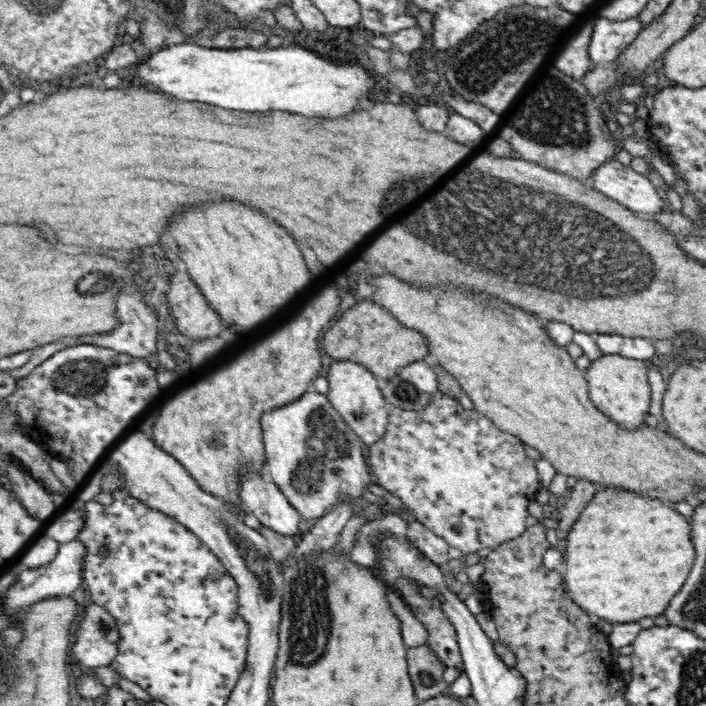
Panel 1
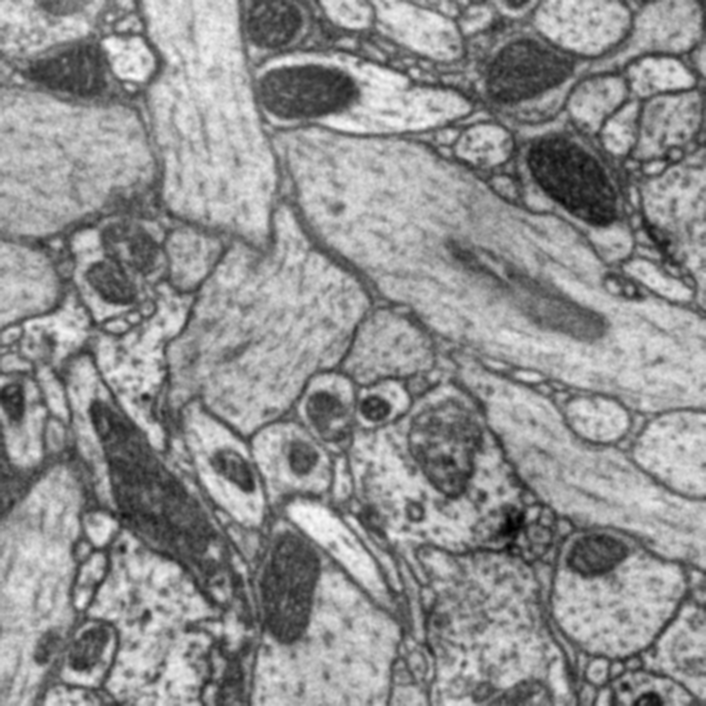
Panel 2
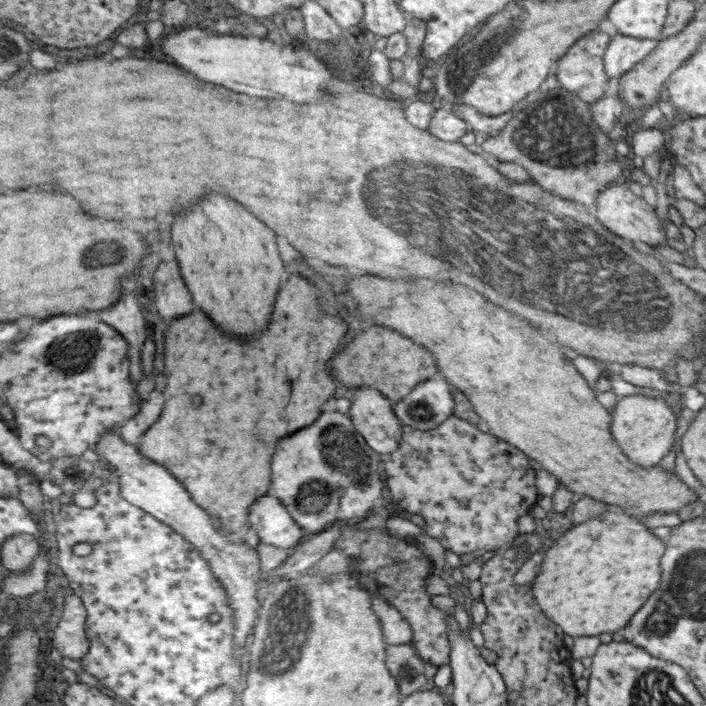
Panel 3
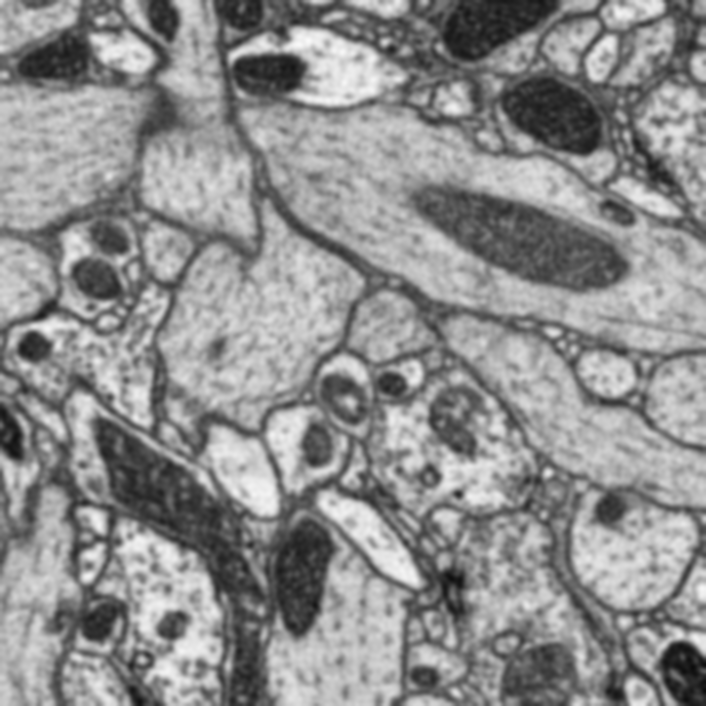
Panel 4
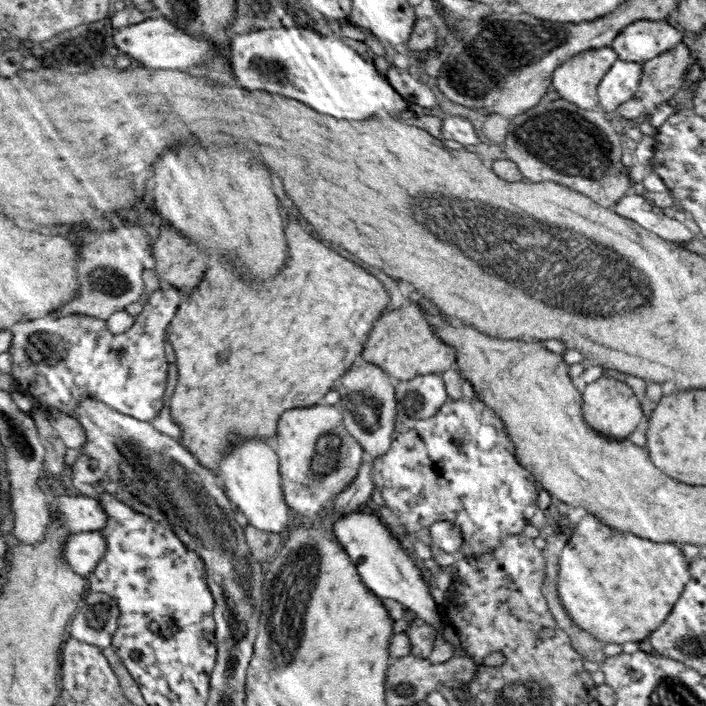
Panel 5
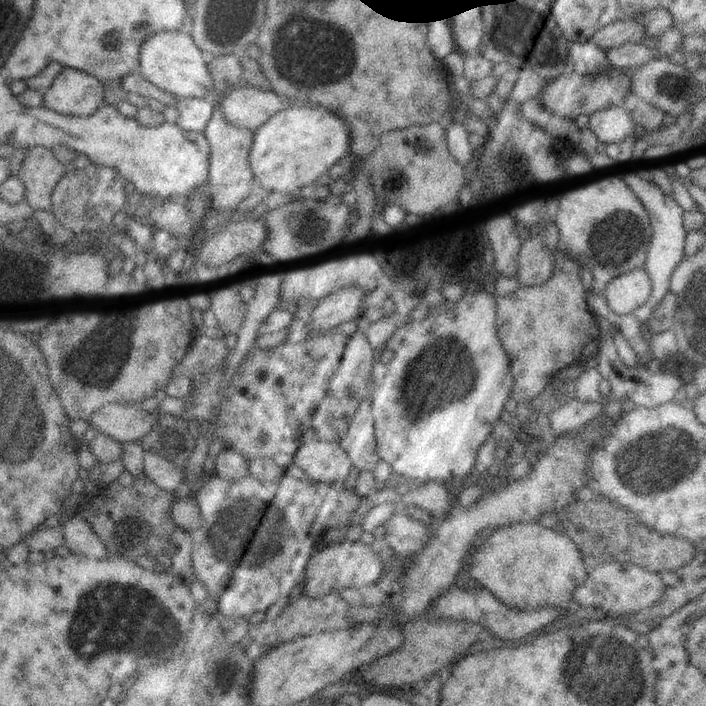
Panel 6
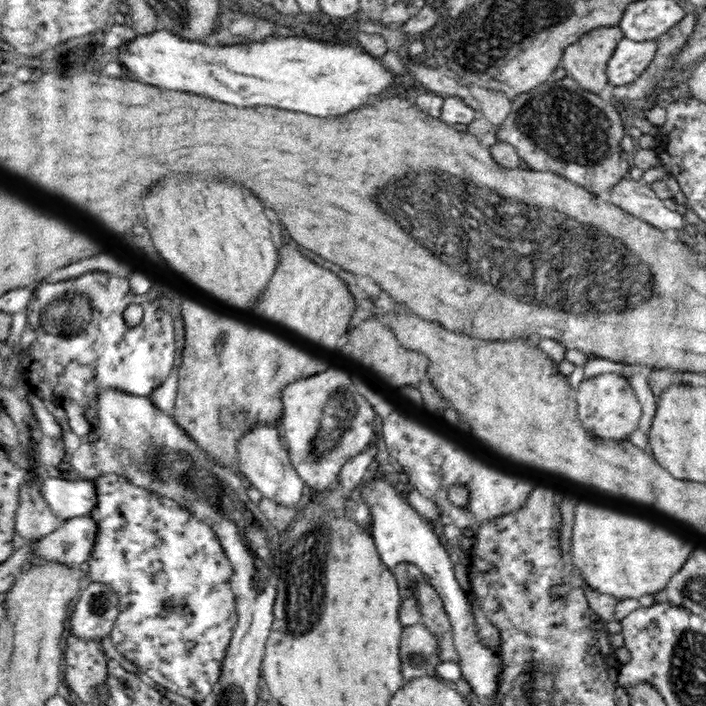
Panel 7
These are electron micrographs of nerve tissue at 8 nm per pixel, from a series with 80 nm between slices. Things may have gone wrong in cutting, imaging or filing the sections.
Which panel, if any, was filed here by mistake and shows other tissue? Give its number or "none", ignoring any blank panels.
6

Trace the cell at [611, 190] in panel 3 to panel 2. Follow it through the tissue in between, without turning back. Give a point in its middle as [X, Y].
[672, 289]

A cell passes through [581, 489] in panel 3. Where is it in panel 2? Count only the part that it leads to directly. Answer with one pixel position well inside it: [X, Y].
[594, 484]

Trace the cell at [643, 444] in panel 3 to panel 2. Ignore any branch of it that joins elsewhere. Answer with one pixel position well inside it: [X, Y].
[600, 418]

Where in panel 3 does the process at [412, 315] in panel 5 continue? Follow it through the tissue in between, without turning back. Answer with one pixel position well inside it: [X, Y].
[381, 357]

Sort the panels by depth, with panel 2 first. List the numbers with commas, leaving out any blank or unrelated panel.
2, 4, 5, 7, 1, 3

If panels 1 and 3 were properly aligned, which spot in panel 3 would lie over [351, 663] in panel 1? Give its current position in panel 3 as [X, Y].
[330, 663]

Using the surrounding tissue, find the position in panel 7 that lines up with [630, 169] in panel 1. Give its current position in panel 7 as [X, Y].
[639, 183]

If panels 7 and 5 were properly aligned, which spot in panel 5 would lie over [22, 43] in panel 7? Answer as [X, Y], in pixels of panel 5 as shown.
[29, 34]

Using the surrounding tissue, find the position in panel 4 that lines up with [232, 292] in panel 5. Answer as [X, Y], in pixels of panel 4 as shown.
[213, 293]

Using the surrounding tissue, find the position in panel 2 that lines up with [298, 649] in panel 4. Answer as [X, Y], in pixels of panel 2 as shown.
[284, 670]

